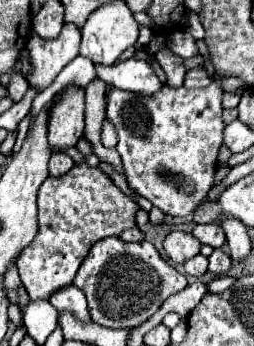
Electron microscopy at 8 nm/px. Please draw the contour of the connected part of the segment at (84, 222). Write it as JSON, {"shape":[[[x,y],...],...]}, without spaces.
{"shape":[[[86,163],[74,165],[66,175],[54,179],[48,177],[38,191],[38,223],[40,229],[28,245],[16,265],[20,271],[22,285],[26,287],[32,301],[48,301],[50,293],[72,285],[76,271],[80,269],[90,247],[110,235],[120,235],[122,231],[136,227],[134,213],[138,205],[124,195],[112,179]]]}

